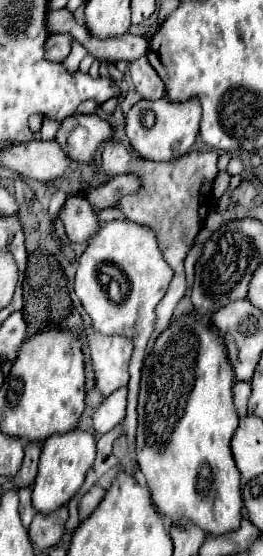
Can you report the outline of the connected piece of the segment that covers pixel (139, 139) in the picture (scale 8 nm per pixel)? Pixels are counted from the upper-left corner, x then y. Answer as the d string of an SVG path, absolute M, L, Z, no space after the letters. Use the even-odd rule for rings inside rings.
M191 97L181 103L169 103L165 99L151 103L147 99L141 99L127 113L125 129L127 129L127 137L131 141L131 147L139 157L155 161L155 163L169 163L169 161L183 157L191 149L191 145L199 133L199 119L201 119L201 105L199 105L197 97ZM151 111L155 115L153 127L151 127Z

